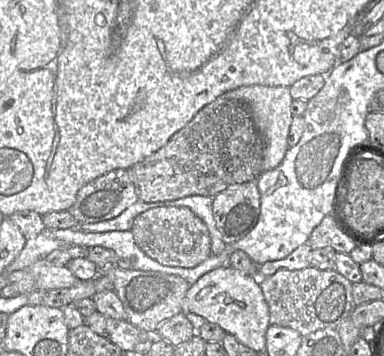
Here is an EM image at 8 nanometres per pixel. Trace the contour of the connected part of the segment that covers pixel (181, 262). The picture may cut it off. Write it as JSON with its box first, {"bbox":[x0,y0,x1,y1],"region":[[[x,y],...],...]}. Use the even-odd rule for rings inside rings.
{"bbox":[130,207,212,268],"region":[[[188,207],[148,209],[135,218],[130,231],[147,256],[166,266],[193,268],[212,255],[211,236],[205,222]]]}

